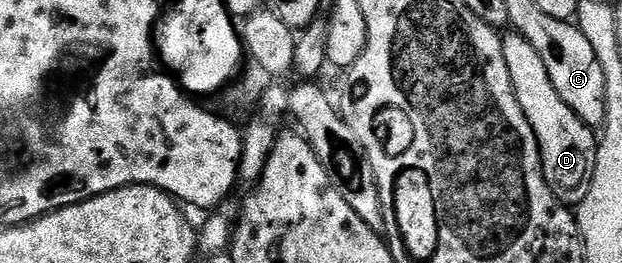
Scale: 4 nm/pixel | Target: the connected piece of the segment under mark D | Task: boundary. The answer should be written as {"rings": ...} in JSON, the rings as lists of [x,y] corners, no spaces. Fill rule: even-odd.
{"rings":[[[510,31],[502,37],[502,46],[504,63],[508,63],[508,75],[512,75],[512,87],[516,91],[516,103],[520,103],[520,111],[524,111],[536,135],[544,179],[559,203],[566,207],[577,207],[592,187],[599,138],[595,130],[584,124],[576,111],[572,111],[572,107],[568,107],[568,103],[556,95],[556,87],[552,87],[552,79],[548,79],[544,59],[540,59],[536,47],[532,47],[528,39]]]}

